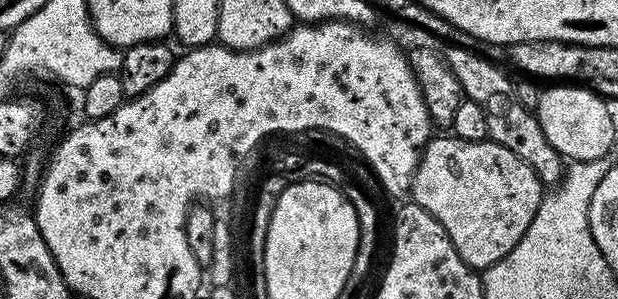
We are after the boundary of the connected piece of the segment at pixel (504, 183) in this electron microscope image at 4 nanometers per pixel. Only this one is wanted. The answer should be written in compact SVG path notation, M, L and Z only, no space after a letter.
M446 134L434 135L421 151L421 160L413 175L412 203L431 214L447 230L459 258L475 270L495 266L499 258L507 258L519 238L527 234L531 218L541 205L541 179L507 146L499 146L486 138L467 142Z

